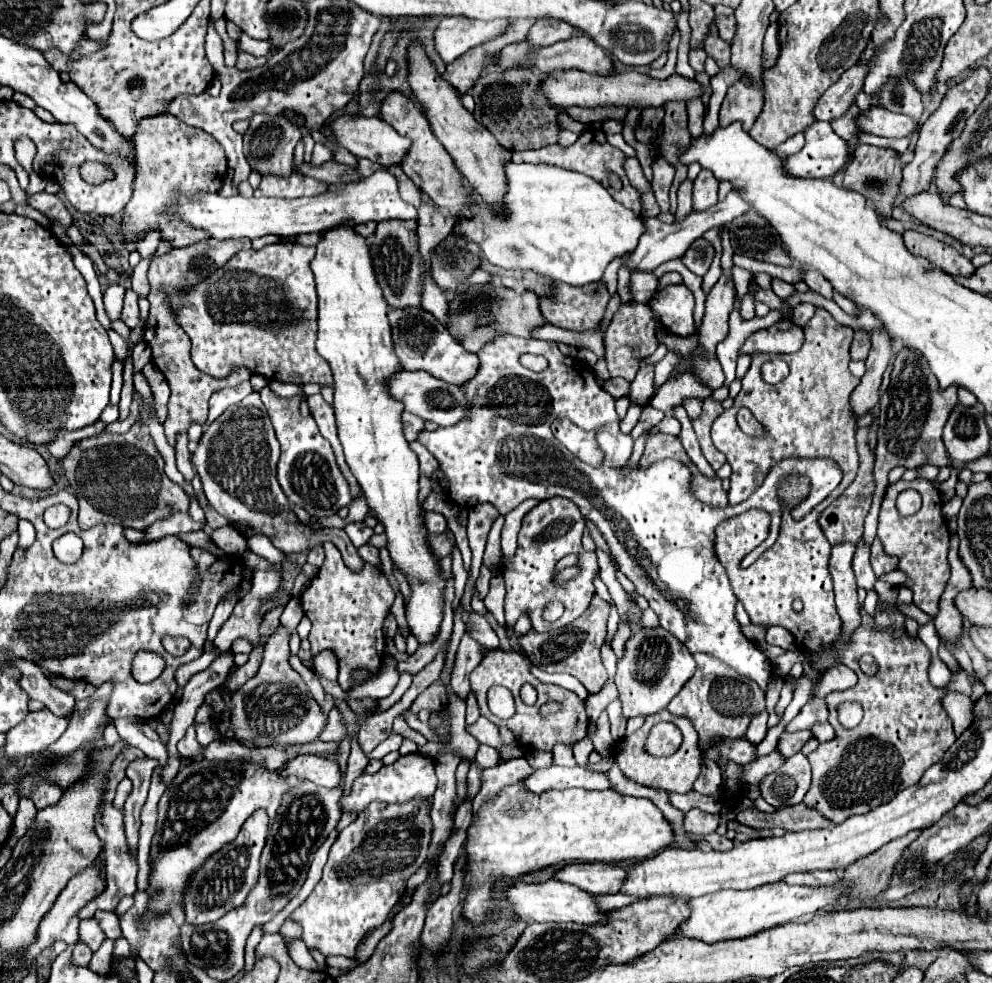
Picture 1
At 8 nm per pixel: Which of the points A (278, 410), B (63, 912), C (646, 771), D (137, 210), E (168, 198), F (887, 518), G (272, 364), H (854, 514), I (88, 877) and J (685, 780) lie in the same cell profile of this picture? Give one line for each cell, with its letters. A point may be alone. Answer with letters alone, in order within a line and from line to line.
A
B I
C J
D E
F
G
H

